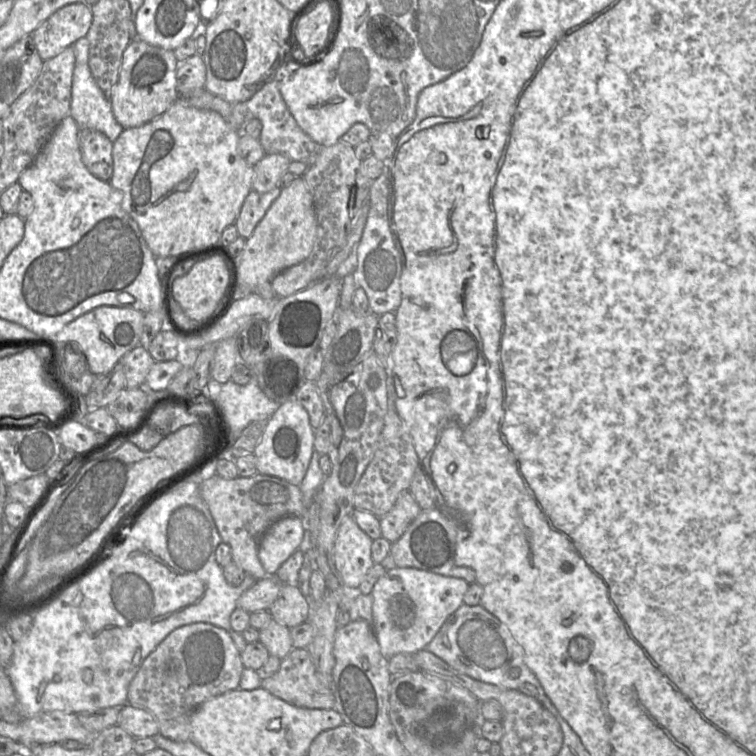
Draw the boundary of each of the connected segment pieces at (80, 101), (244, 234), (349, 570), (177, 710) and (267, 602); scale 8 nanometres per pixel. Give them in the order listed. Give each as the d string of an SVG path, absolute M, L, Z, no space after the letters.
M86 36L80 38L73 45L75 51L75 65L72 77L70 115L76 121L79 129L87 128L105 134L113 143L124 128L116 121L111 107L110 98L107 98L97 85L88 65L89 40Z
M275 187L266 193L259 193L254 189L249 192L234 223L240 237L247 239L251 236L280 192L281 188L279 187Z
M352 514L339 526L334 543L334 562L345 586L358 589L374 562L372 539L358 526Z
M196 622L192 624L187 624L181 626L175 630L173 630L144 660L142 663L139 671L131 681L129 688L128 688L128 704L136 707L141 708L149 713L151 713L157 723L159 725L159 733L166 738L169 738L173 741L177 742L186 742L191 741L191 718L193 713L200 707L204 702L207 700L222 695L226 692L236 690L239 688L242 672L245 668L243 662L241 660L241 653L239 652L238 648L236 647L234 641L232 640L230 634L220 628L210 623L205 622Z
M266 575L256 581L240 596L237 600L237 607L248 613L261 610L269 611L271 605L277 599L283 584L275 575Z

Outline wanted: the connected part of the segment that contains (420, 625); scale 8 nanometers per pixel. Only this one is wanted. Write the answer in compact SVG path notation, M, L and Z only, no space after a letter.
M418 568L388 569L374 584L373 630L384 658L400 653L414 654L425 649L447 618L462 604L469 584L461 579Z

